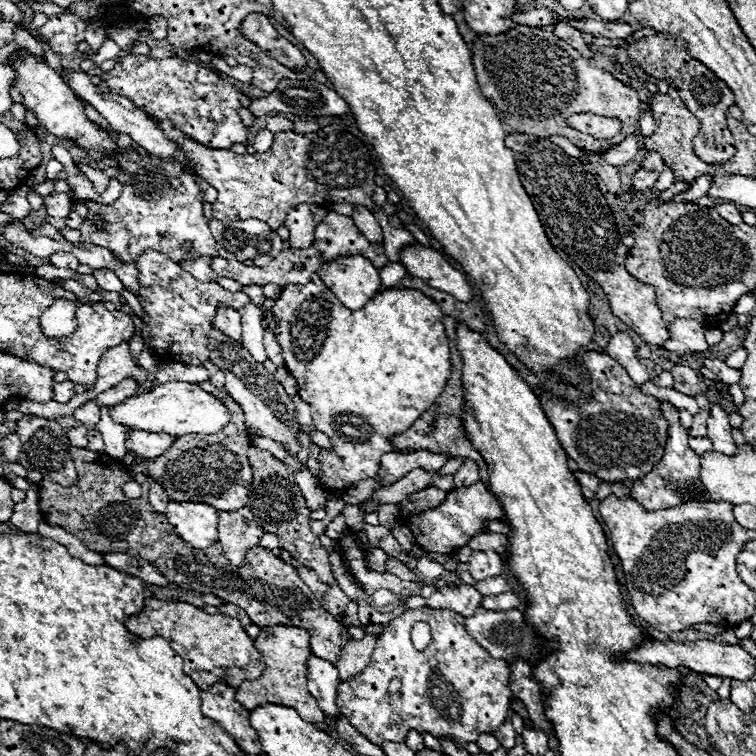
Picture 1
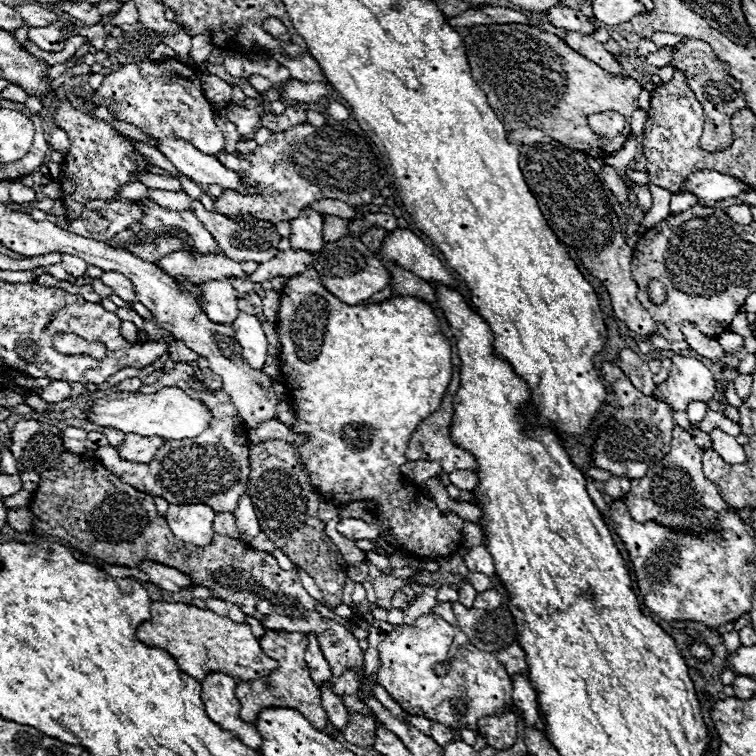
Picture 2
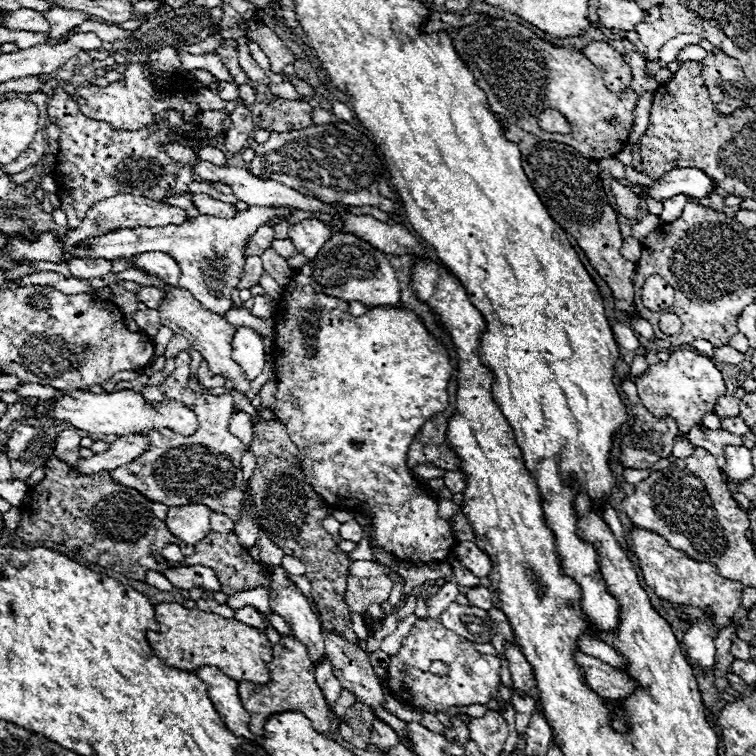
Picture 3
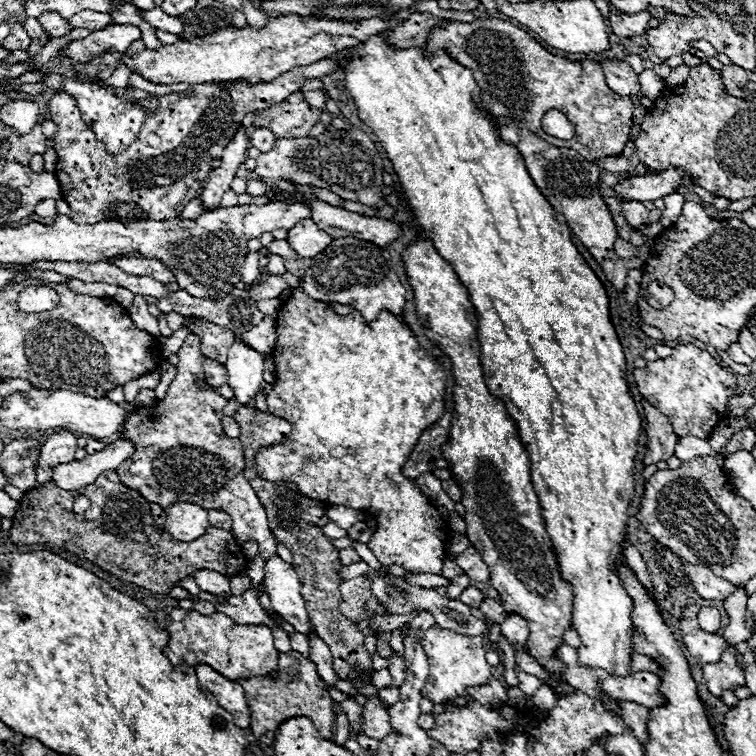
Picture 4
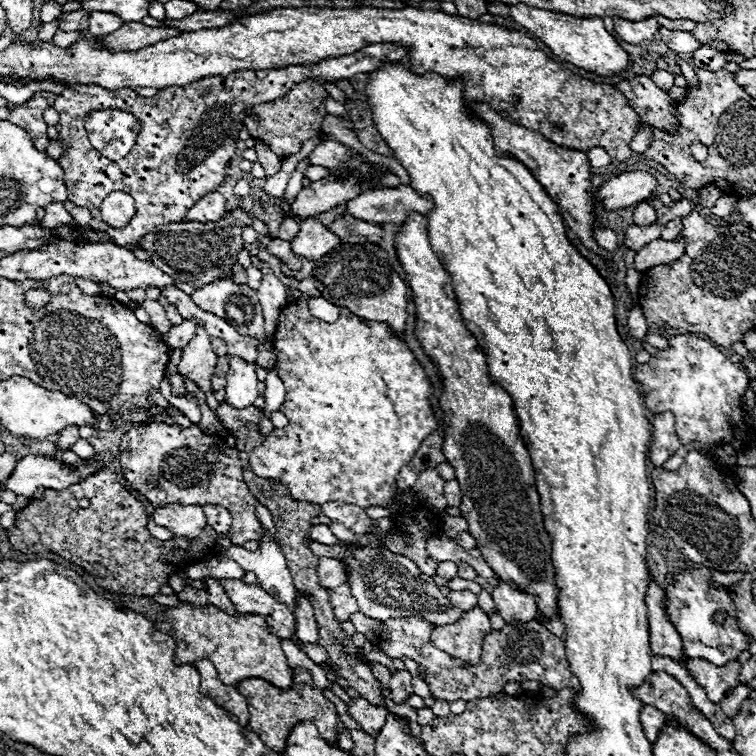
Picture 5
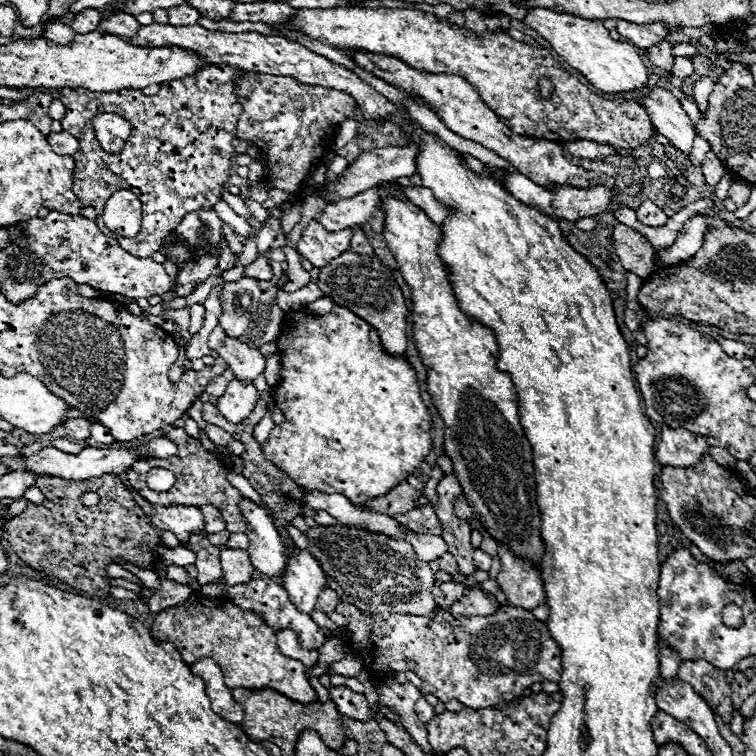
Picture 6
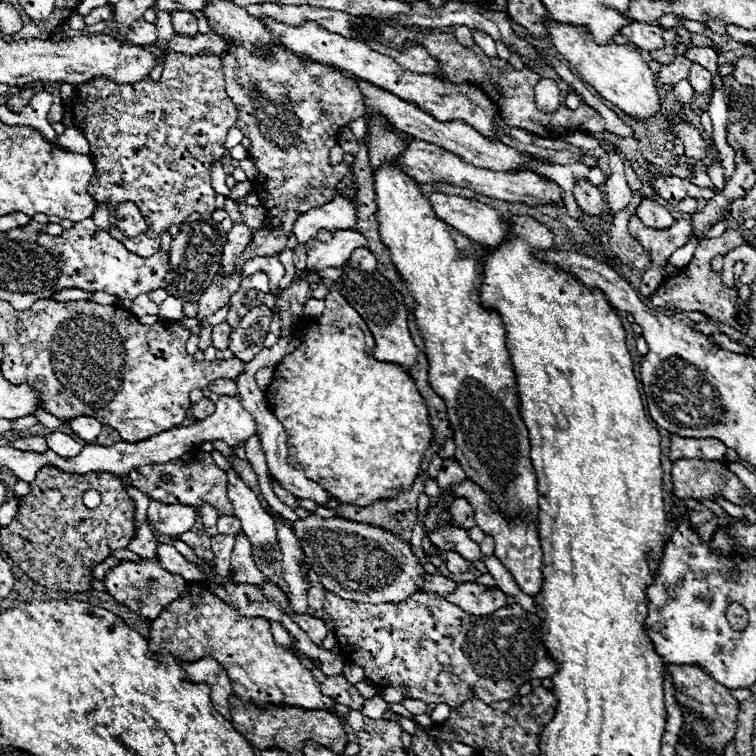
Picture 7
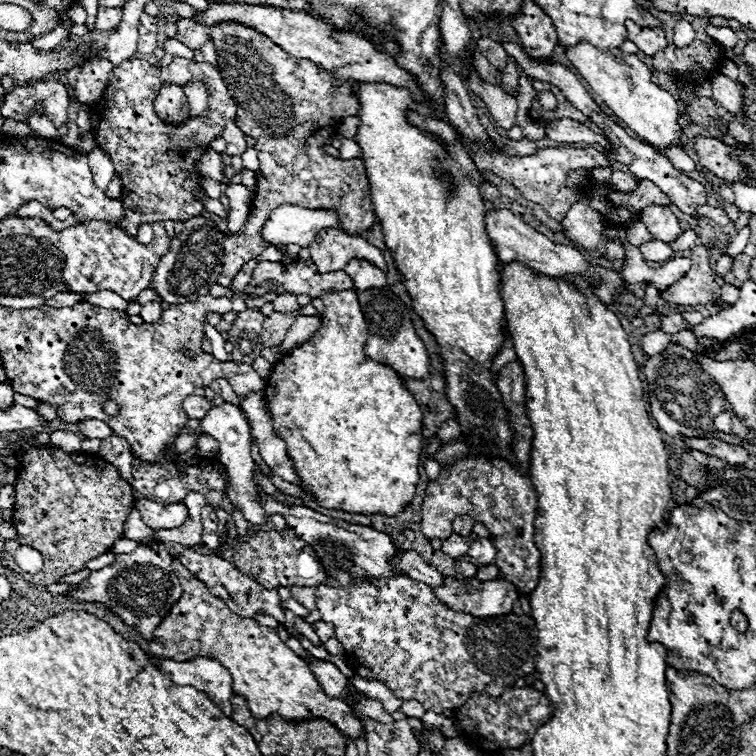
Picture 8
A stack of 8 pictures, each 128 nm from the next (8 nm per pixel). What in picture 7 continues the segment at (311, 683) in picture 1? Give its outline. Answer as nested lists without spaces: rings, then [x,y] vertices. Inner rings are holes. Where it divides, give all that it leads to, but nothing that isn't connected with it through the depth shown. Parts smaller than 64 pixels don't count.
[[[234,468],[228,470],[228,500],[234,506],[236,518],[242,522],[242,532],[256,548],[268,550],[278,544],[274,520],[268,516],[256,494],[244,484]]]

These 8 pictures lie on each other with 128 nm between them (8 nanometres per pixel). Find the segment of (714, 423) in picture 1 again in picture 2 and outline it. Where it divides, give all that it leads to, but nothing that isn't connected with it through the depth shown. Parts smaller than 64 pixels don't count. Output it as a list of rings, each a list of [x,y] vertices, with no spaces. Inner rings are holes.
[[[714,428],[712,430],[712,442],[714,442],[714,450],[728,462],[728,464],[746,464],[746,452],[744,452],[744,446],[740,446],[736,442],[734,436]]]

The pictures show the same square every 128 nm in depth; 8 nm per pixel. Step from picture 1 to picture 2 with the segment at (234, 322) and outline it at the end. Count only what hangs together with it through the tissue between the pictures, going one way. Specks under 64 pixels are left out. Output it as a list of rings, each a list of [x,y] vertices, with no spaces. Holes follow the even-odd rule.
[[[232,278],[224,280],[208,280],[196,284],[202,290],[200,306],[206,316],[216,324],[232,324],[238,316],[236,306],[236,290],[232,290]]]

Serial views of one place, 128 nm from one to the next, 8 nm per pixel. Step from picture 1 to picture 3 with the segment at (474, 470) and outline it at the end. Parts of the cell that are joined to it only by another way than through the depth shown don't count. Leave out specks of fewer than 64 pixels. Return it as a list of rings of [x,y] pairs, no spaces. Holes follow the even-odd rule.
[[[446,472],[446,476],[444,476],[444,484],[446,484],[446,488],[452,492],[452,494],[458,494],[458,492],[462,492],[464,488],[466,488],[466,480],[464,480],[464,474],[462,472]]]

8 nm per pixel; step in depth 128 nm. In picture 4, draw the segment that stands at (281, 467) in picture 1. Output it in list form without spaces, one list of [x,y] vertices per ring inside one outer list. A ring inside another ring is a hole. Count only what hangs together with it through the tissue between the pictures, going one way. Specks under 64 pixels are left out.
[[[242,406],[232,414],[232,418],[240,424],[240,430],[242,430],[240,444],[250,444],[250,446],[244,446],[250,458],[256,452],[256,448],[264,444],[280,444],[280,440],[286,440],[290,432],[290,424],[286,420],[276,418],[272,414],[264,414],[256,408]],[[246,462],[244,476],[252,484],[256,496],[260,496],[260,504],[264,504],[264,508],[268,512],[268,524],[270,524],[270,530],[272,530],[274,538],[292,552],[292,558],[294,558],[292,568],[300,576],[302,596],[304,596],[308,616],[312,620],[312,626],[314,626],[316,634],[330,648],[332,666],[334,666],[336,676],[340,680],[352,680],[350,674],[354,672],[354,668],[358,668],[360,676],[366,674],[366,672],[370,672],[370,676],[372,676],[374,674],[372,658],[370,658],[368,650],[364,648],[362,632],[356,630],[356,624],[344,620],[344,616],[340,616],[340,610],[338,610],[338,600],[340,600],[338,570],[340,570],[342,564],[338,560],[338,550],[330,544],[330,540],[316,526],[316,520],[320,516],[324,516],[324,502],[302,496],[300,492],[296,492],[296,488],[292,484],[286,484],[286,494],[280,494],[276,490],[274,482],[254,478],[256,472],[254,472],[252,462]]]

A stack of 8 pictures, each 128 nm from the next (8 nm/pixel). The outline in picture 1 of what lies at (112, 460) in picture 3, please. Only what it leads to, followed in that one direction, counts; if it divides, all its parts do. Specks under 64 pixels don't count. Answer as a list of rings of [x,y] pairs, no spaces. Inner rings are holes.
[[[130,432],[126,438],[128,452],[134,452],[144,458],[156,458],[162,456],[172,446],[172,436],[164,434],[148,434],[148,432]]]

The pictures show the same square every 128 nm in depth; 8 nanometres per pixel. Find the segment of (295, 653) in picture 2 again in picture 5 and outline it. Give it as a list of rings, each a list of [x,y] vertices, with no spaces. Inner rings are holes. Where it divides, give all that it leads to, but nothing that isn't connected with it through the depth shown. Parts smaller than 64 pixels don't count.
[[[294,668],[294,686],[288,690],[280,690],[276,686],[272,686],[270,682],[262,680],[262,678],[248,678],[242,680],[238,686],[238,692],[248,700],[248,708],[250,708],[250,720],[248,720],[248,730],[262,736],[262,740],[266,742],[266,746],[270,746],[274,752],[282,754],[286,750],[286,738],[288,732],[304,720],[310,720],[314,726],[318,726],[320,736],[334,746],[338,740],[338,714],[336,708],[330,700],[324,698],[324,694],[312,684],[312,676],[310,672],[304,672],[300,668]]]

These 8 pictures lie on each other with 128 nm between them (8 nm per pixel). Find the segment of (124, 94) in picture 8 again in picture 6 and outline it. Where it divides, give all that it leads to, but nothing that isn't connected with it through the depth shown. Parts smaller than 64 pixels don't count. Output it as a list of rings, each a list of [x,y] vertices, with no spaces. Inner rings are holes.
[[[204,64],[192,76],[164,82],[154,96],[132,88],[122,92],[92,92],[86,88],[60,90],[58,100],[66,106],[66,116],[60,120],[62,130],[80,142],[74,154],[76,164],[80,164],[74,192],[84,200],[84,206],[96,208],[100,230],[106,236],[118,238],[126,252],[150,258],[160,250],[164,236],[176,230],[188,212],[208,210],[220,200],[220,190],[230,178],[230,158],[234,152],[230,144],[232,138],[220,138],[220,132],[234,136],[242,112],[234,94],[234,78],[238,72],[238,68],[228,68],[228,64]],[[110,112],[132,124],[132,134],[118,154],[102,150],[92,126],[94,116]],[[118,190],[130,190],[142,202],[142,230],[134,238],[119,238],[102,220],[106,200]]]

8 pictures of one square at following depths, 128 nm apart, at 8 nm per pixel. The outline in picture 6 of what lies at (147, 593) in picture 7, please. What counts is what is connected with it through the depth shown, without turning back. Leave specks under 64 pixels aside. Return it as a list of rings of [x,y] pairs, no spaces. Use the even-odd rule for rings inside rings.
[[[166,578],[166,580],[162,580],[160,588],[156,588],[156,590],[150,588],[150,592],[152,592],[150,598],[140,598],[140,600],[148,606],[148,610],[152,614],[158,614],[158,612],[162,612],[162,610],[166,610],[170,606],[182,604],[192,594],[192,588]]]

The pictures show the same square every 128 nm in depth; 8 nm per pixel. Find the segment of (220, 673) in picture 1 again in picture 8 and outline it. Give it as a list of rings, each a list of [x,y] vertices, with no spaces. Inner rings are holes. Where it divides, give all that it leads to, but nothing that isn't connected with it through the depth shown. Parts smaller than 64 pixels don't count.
[[[174,558],[172,570],[180,576],[180,582],[182,582],[182,588],[184,588],[184,596],[180,596],[180,600],[172,606],[172,612],[160,622],[160,628],[156,628],[154,640],[150,642],[150,654],[158,656],[158,658],[172,658],[172,660],[192,660],[192,658],[198,658],[198,656],[218,660],[232,676],[232,690],[234,690],[234,694],[246,698],[246,702],[250,706],[250,712],[256,718],[266,720],[272,714],[280,714],[284,720],[290,720],[290,722],[324,718],[330,724],[334,724],[342,732],[344,738],[360,738],[364,734],[364,724],[354,714],[352,706],[346,700],[342,700],[342,698],[326,696],[326,692],[322,690],[322,686],[318,684],[318,680],[310,672],[310,668],[306,666],[306,662],[300,656],[296,656],[280,640],[280,636],[278,636],[278,632],[274,628],[258,626],[252,618],[240,618],[238,614],[234,614],[220,598],[212,596],[210,590],[206,588],[206,584],[196,580],[180,564],[178,558]]]

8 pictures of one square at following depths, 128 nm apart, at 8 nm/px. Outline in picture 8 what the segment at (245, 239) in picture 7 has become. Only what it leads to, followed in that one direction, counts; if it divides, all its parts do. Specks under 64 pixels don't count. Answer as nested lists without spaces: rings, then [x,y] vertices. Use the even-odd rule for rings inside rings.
[[[228,184],[226,196],[230,200],[228,210],[228,230],[238,232],[244,226],[244,220],[248,218],[254,192],[250,192],[244,184]]]

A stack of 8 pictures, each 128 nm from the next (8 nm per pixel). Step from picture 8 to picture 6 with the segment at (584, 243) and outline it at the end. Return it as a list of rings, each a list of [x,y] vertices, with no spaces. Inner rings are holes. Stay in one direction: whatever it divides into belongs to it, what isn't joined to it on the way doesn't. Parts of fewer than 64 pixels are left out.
[[[346,50],[344,54],[350,56],[362,70],[370,72],[372,76],[382,78],[384,82],[388,82],[408,94],[420,96],[440,116],[440,120],[446,124],[446,128],[450,128],[452,132],[456,132],[458,136],[462,136],[466,140],[474,140],[474,142],[494,150],[498,156],[512,162],[516,166],[516,170],[528,172],[528,176],[532,176],[532,180],[536,180],[538,184],[548,184],[548,186],[550,184],[568,184],[568,186],[584,188],[584,190],[590,188],[586,170],[580,166],[580,162],[572,154],[564,152],[560,144],[552,144],[548,140],[532,140],[532,138],[514,134],[506,124],[502,124],[496,118],[496,114],[488,108],[488,104],[474,90],[474,86],[468,84],[464,78],[454,76],[454,74],[430,74],[430,72],[414,70],[406,62],[402,62],[394,56],[386,56],[386,54],[372,54],[372,52],[364,52],[364,50]]]

